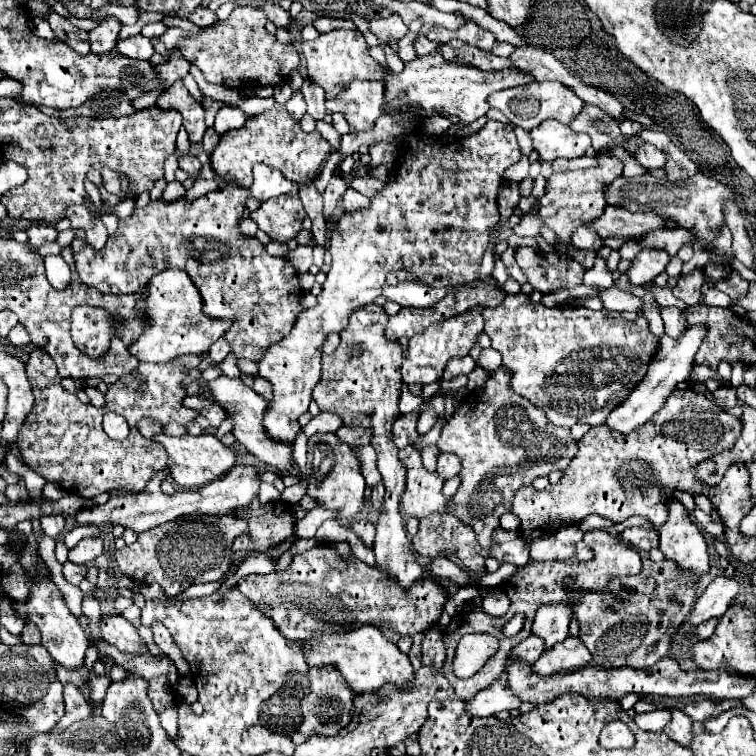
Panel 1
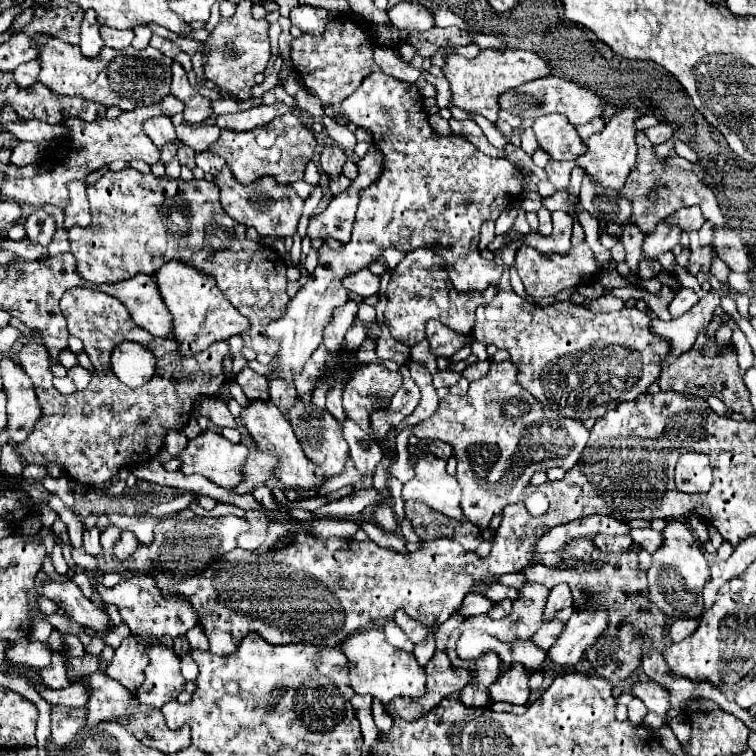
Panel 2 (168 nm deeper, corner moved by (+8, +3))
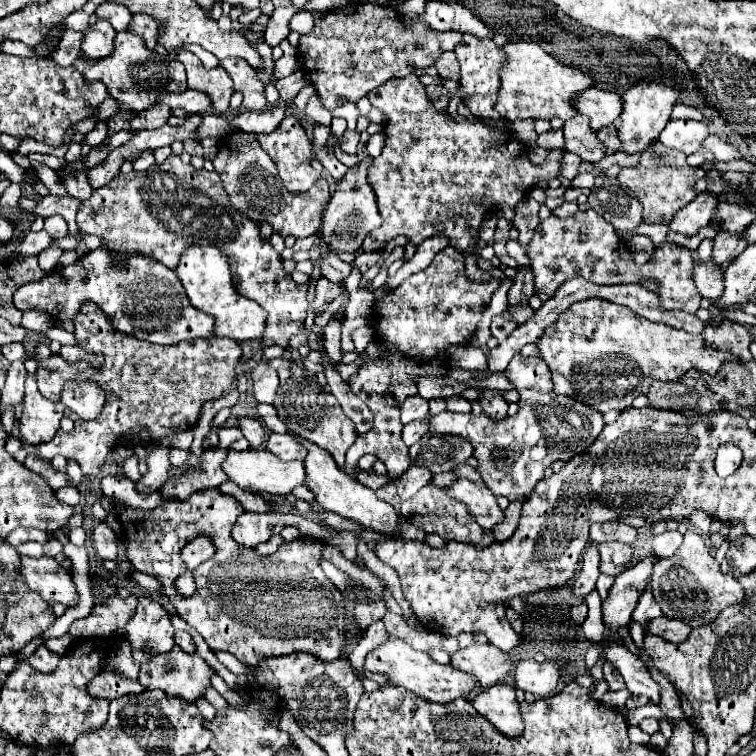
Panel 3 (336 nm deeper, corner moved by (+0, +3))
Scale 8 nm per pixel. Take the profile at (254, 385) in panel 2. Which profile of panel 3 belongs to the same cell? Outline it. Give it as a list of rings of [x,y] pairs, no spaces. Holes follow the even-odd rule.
[[[258,362],[252,372],[252,384],[254,384],[254,396],[258,402],[272,404],[276,398],[278,388],[278,374],[274,368],[270,368],[266,362]]]

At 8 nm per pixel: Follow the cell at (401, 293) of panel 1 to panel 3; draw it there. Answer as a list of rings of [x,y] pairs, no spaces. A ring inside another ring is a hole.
[[[336,254],[320,256],[318,258],[318,268],[320,268],[320,274],[334,284],[342,284],[342,280],[350,274],[350,264],[342,262]]]

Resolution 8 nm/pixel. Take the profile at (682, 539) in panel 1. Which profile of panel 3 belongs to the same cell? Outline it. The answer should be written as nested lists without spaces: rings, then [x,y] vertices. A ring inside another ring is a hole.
[[[690,530],[684,534],[684,542],[678,552],[656,564],[650,590],[654,594],[654,600],[660,604],[664,616],[682,620],[692,628],[712,624],[726,606],[738,606],[746,602],[746,592],[740,582],[720,572],[720,564],[710,554],[704,538]]]

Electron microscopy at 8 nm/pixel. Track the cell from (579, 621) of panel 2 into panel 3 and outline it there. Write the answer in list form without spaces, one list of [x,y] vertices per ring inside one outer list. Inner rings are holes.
[[[652,554],[642,560],[638,560],[634,566],[624,570],[624,574],[616,576],[616,582],[604,600],[604,624],[612,630],[618,630],[618,626],[626,626],[632,618],[632,612],[638,604],[638,598],[644,594],[648,580],[652,576],[654,564],[660,560],[660,556]]]

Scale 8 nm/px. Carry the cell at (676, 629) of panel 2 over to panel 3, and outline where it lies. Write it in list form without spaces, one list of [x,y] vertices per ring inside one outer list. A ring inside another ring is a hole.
[[[660,616],[654,620],[646,622],[646,632],[648,634],[658,634],[670,642],[684,642],[684,638],[688,638],[690,634],[690,626],[684,626],[684,622],[676,622],[672,618]]]

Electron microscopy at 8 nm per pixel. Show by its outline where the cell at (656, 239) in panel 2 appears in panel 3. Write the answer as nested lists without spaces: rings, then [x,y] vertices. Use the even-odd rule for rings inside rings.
[[[700,192],[692,204],[688,204],[684,210],[680,210],[680,214],[676,214],[676,218],[672,220],[672,226],[668,228],[686,236],[694,236],[700,228],[712,222],[716,206],[718,206],[716,194]]]

